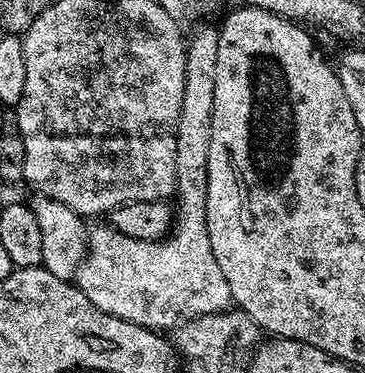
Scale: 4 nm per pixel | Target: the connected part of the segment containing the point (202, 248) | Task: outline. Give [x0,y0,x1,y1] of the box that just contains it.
[73,27,231,330]

